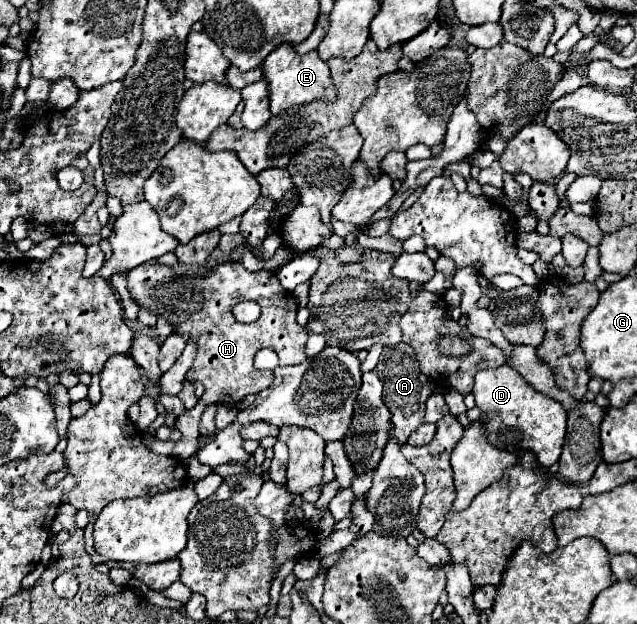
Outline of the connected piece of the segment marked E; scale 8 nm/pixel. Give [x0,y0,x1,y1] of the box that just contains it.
[262,44,334,114]

